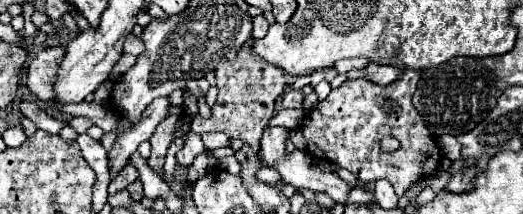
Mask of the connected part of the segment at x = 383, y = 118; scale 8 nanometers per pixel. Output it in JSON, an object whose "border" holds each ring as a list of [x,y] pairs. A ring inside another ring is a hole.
{"border":[[[403,70],[401,76],[391,84],[391,86],[375,86],[367,78],[357,78],[357,80],[347,80],[339,88],[331,90],[331,94],[319,102],[315,110],[311,110],[301,126],[301,132],[307,140],[307,152],[315,158],[325,158],[341,168],[351,170],[361,182],[375,182],[379,178],[385,178],[393,184],[395,194],[401,196],[413,182],[425,178],[427,174],[435,174],[441,166],[441,150],[435,140],[435,136],[427,130],[423,118],[419,118],[419,112],[411,104],[411,96],[417,90],[419,82],[419,70]],[[385,136],[393,136],[401,142],[399,150],[395,152],[383,152],[381,150],[381,140]]]}

